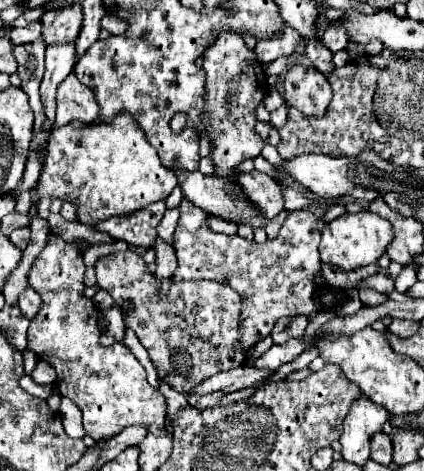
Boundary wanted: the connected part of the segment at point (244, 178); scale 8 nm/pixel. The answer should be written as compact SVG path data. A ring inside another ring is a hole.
M252 170L248 174L242 174L238 178L244 194L248 196L248 200L256 206L256 210L272 220L274 216L278 216L284 210L284 202L282 202L282 188L268 176L262 174L258 170Z

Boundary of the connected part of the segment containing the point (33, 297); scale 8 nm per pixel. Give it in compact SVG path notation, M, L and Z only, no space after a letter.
M30 286L18 296L18 308L26 318L34 318L34 314L40 310L40 298L38 294L34 294L34 290L30 290Z

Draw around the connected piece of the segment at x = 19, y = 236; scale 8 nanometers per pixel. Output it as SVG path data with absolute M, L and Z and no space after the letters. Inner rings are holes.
M18 228L18 230L14 230L8 238L10 238L10 242L12 242L16 248L24 250L24 248L26 248L26 242L30 240L30 228Z

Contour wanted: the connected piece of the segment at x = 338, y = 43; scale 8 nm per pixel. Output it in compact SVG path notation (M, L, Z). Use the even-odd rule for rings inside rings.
M330 22L328 28L326 28L326 32L324 32L324 36L322 36L322 42L324 42L332 52L340 52L340 50L344 50L346 44L348 44L348 34L346 34L346 30L344 30L342 24Z

